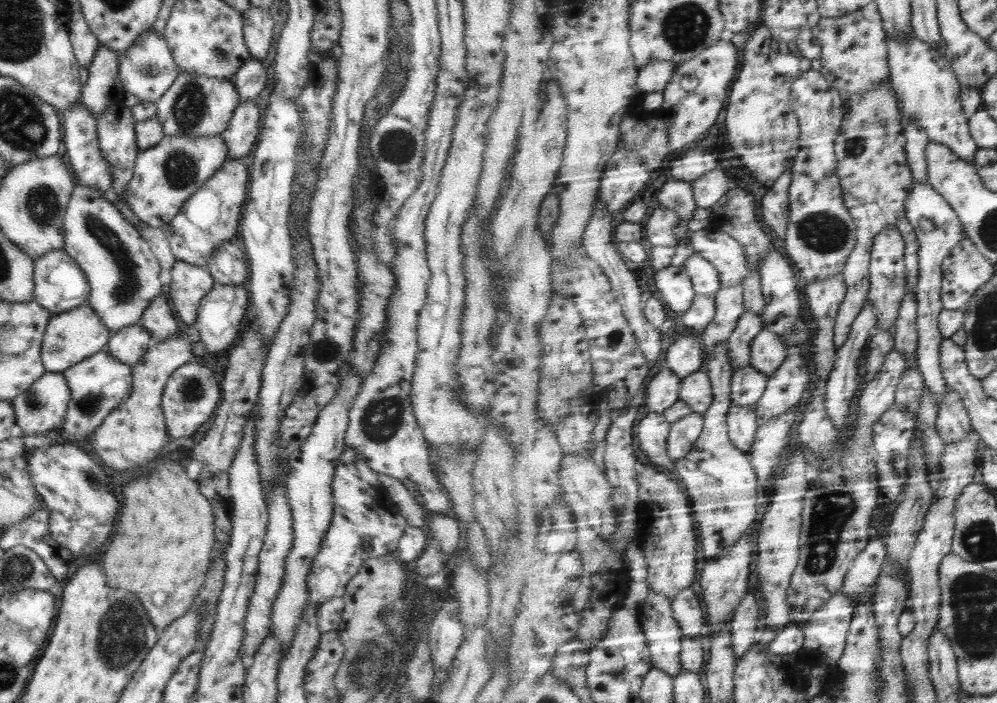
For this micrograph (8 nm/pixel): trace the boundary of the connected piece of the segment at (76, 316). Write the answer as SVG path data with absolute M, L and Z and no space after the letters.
M88 302L57 315L51 315L41 344L42 364L48 372L63 373L73 364L106 349L111 335L112 332L106 328L104 321L98 313L94 312Z

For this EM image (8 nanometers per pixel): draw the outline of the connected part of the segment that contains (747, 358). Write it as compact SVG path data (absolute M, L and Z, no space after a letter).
M746 311L738 328L730 337L730 357L733 358L734 369L748 367L753 361L753 344L758 334L766 328L765 320L756 311Z

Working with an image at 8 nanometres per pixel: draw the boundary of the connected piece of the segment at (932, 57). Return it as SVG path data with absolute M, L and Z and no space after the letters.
M918 36L890 38L889 64L892 83L900 95L902 111L907 123L920 123L930 133L932 141L951 146L964 160L977 164L976 158L981 146L971 132L970 119L962 106L962 84L956 72L950 68L946 58L947 47L936 51Z

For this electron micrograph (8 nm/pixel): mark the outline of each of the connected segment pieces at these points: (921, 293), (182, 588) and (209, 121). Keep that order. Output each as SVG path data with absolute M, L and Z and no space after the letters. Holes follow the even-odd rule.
M916 182L915 190L906 206L907 218L913 224L918 235L920 248L920 284L918 284L917 297L919 300L919 361L920 369L924 373L927 386L934 394L936 403L940 408L945 404L949 394L948 379L944 377L942 367L942 342L945 340L940 328L940 318L946 309L943 303L943 264L950 256L953 248L956 248L967 236L964 224L958 216L958 211L947 199L939 194L931 183L922 184Z
M160 462L150 476L140 476L130 480L122 488L122 492L124 492L124 506L120 510L118 530L102 556L102 564L108 576L108 584L138 594L154 628L160 632L196 604L196 598L210 568L216 543L215 517L210 501L200 494L198 480L196 482L190 480L186 476L184 466L178 462ZM156 592L164 592L166 596L162 606L156 606L152 600Z
M180 71L176 79L174 79L172 86L168 87L168 90L162 94L158 102L155 102L157 110L154 118L161 123L163 133L166 136L183 134L185 137L198 138L220 135L228 128L230 117L232 117L234 109L236 109L239 104L238 91L231 79L216 79L206 75Z

